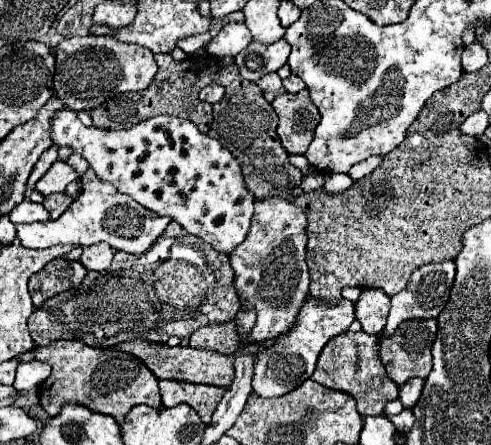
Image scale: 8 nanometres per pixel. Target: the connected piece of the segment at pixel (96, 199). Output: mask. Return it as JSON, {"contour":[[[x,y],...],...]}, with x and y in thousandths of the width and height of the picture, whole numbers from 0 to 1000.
{"contour":[[[179,378],[163,404],[167,404],[167,436],[143,458],[143,467],[118,494],[33,503],[33,526],[37,526],[37,539],[45,553],[102,557],[110,548],[183,553],[196,544],[216,544],[232,562],[289,571],[338,517],[338,508],[346,499],[342,485],[322,485],[322,481],[297,472],[293,463],[285,463],[273,445],[244,436],[228,413],[208,409],[187,387],[187,378]]]}

